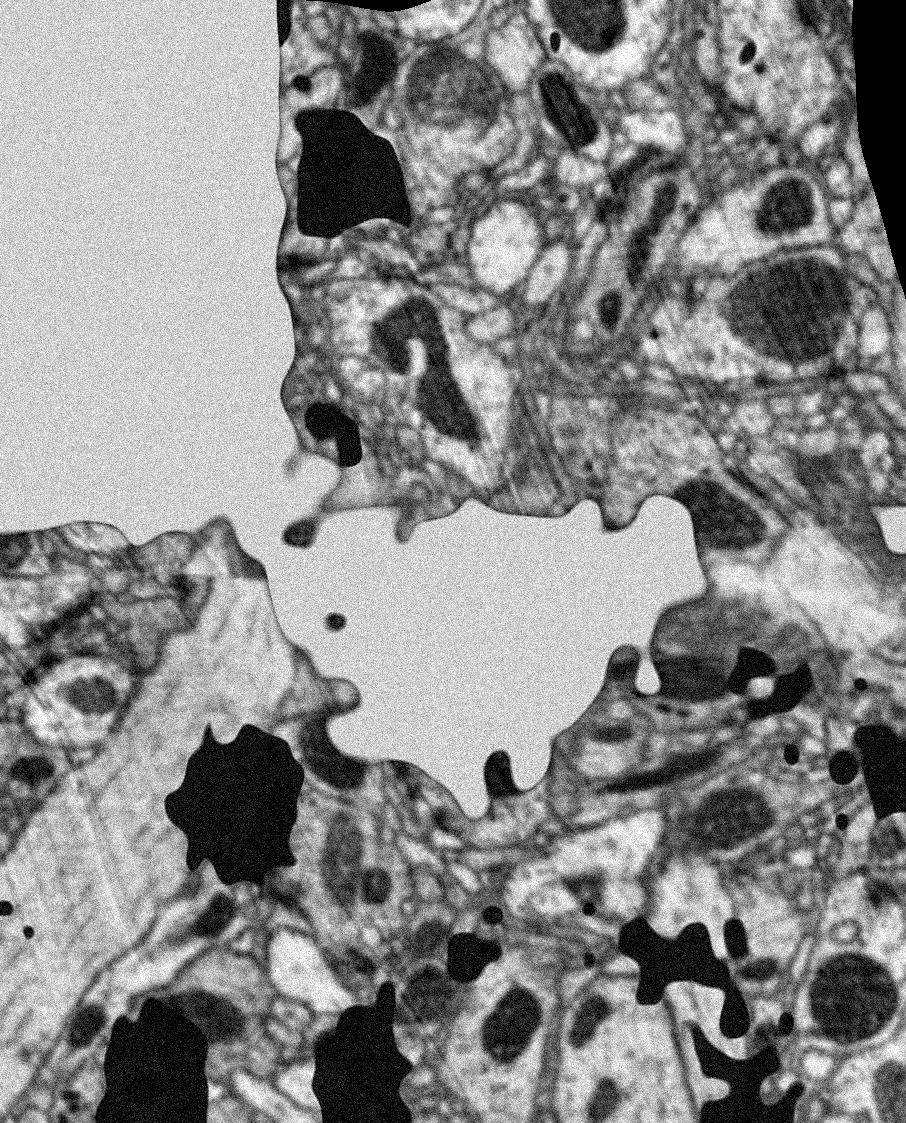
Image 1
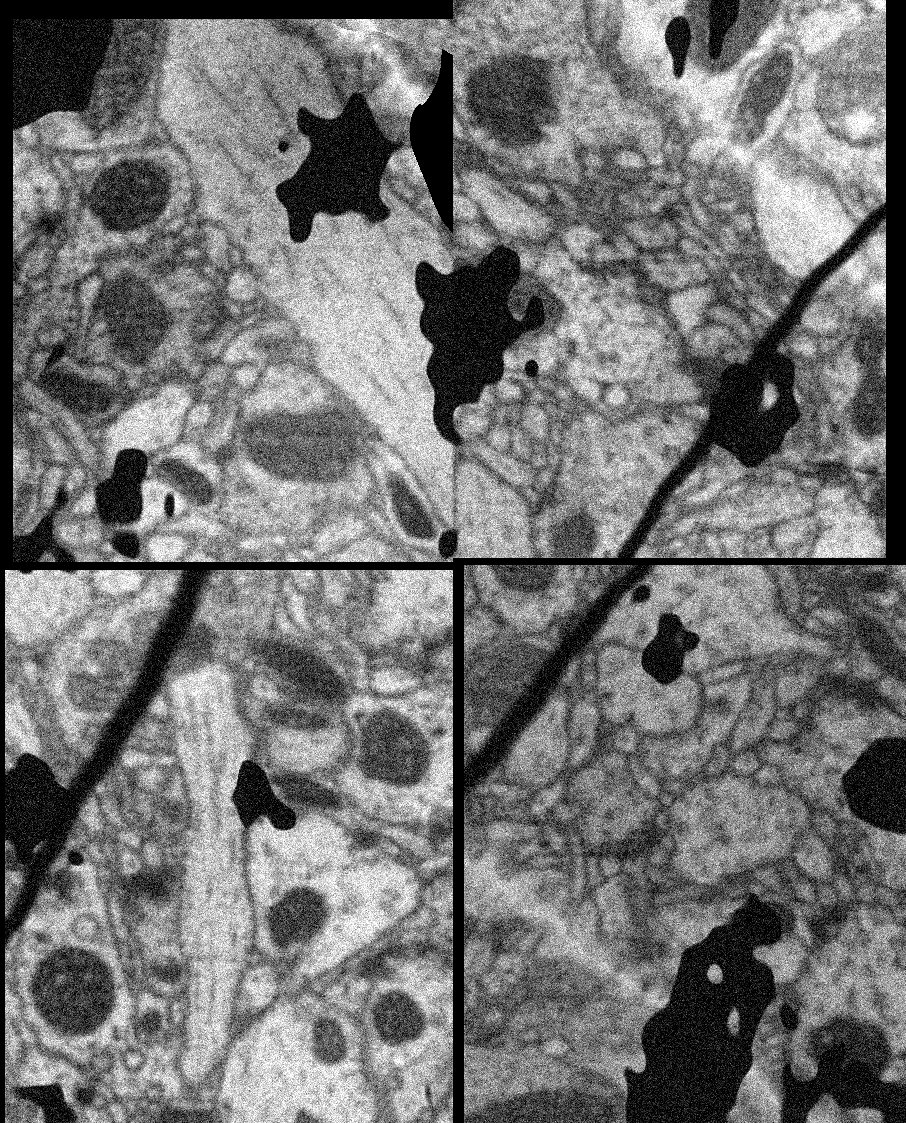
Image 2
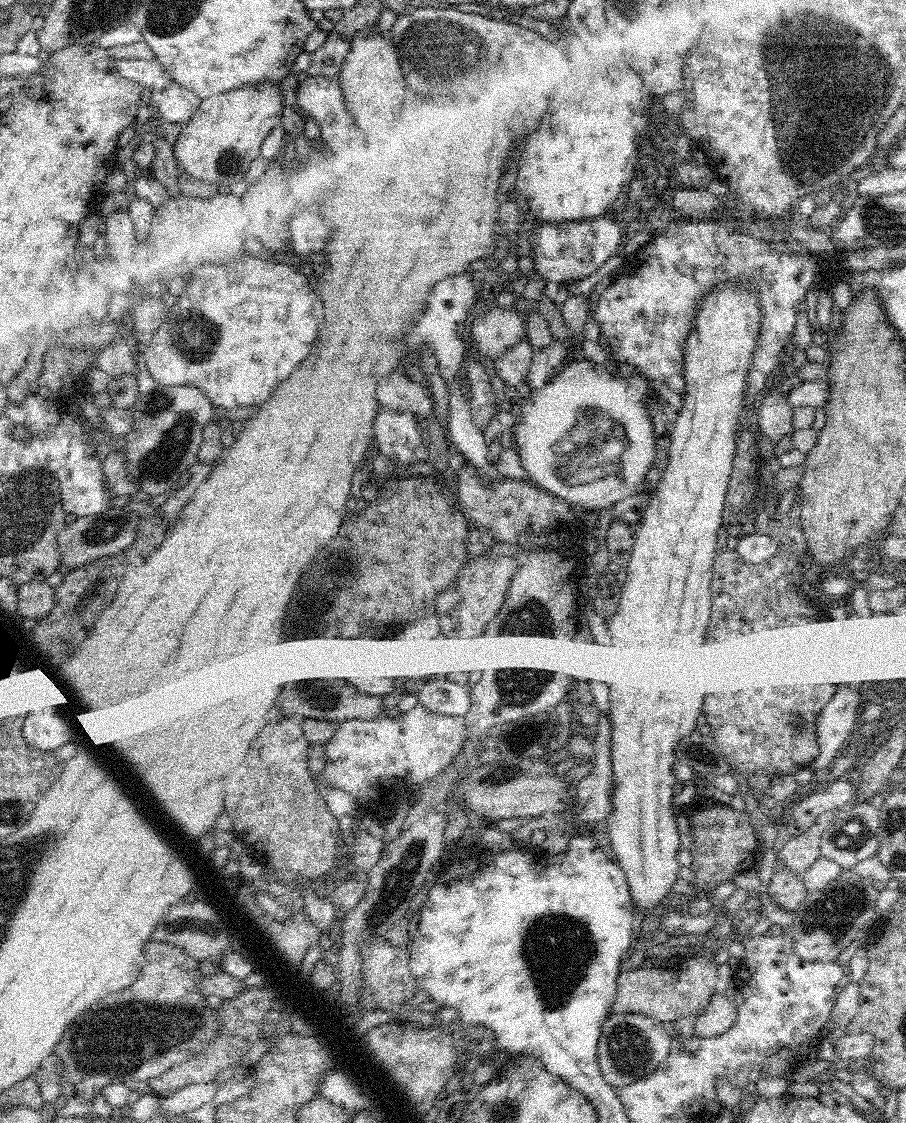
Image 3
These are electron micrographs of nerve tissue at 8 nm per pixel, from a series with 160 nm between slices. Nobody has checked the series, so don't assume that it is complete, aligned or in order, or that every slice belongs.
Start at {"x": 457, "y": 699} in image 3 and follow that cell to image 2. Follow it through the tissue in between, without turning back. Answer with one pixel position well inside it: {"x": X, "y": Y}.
{"x": 394, "y": 680}

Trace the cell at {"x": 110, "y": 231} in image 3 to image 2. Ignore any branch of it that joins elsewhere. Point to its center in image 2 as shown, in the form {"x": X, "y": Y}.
{"x": 812, "y": 857}

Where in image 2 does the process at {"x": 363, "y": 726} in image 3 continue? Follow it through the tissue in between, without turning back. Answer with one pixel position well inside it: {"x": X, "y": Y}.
{"x": 433, "y": 760}

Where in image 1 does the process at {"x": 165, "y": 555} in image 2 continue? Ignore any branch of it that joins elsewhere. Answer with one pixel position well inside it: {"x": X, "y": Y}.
{"x": 299, "y": 1122}

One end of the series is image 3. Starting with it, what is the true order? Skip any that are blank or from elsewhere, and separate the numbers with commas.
3, 2, 1

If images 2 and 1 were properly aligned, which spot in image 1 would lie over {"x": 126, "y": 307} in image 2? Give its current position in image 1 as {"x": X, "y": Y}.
{"x": 346, "y": 880}

